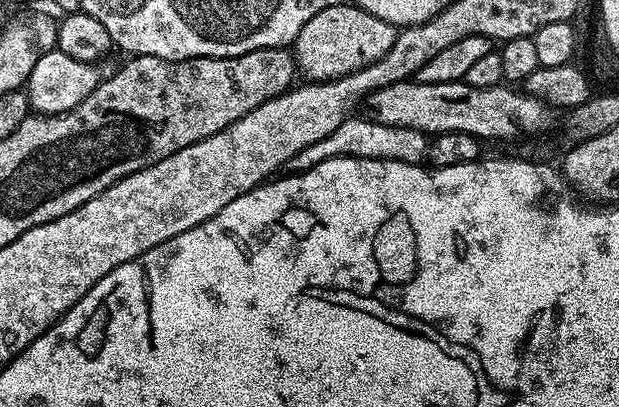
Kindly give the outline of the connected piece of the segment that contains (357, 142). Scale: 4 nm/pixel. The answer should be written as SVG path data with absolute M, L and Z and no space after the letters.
M352 115L333 131L333 135L325 135L325 139L317 139L313 147L305 147L305 151L297 151L289 162L295 171L312 169L317 163L325 163L325 159L334 157L360 157L361 159L385 159L400 161L410 165L423 165L428 160L428 134L417 131L413 127L385 127L385 123L377 123L366 116Z

